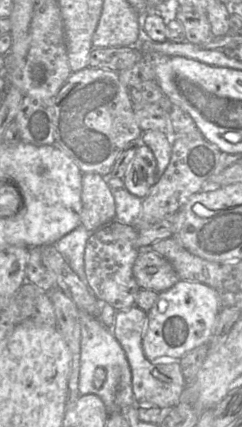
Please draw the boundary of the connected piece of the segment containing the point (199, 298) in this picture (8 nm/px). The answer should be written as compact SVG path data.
M179 280L172 287L158 293L157 300L147 312L147 325L142 338L145 357L153 364L176 363L188 351L212 339L220 309L220 298L215 289L196 281Z

